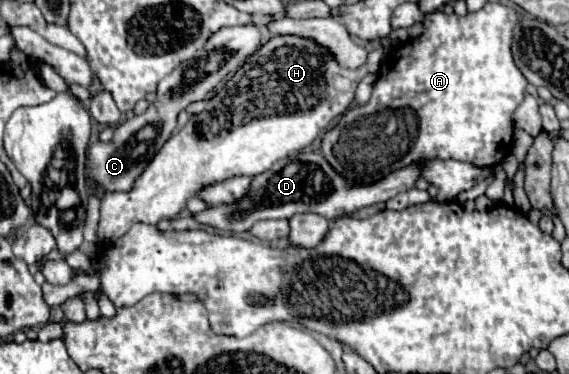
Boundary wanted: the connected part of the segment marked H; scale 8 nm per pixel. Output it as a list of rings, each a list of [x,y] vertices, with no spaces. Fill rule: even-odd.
[[[271,36],[207,102],[207,108],[163,144],[129,192],[105,192],[101,196],[99,240],[113,244],[135,222],[171,220],[203,188],[235,176],[257,176],[277,160],[301,152],[329,128],[335,116],[351,106],[361,76],[357,70],[343,68],[325,46],[311,38]]]

